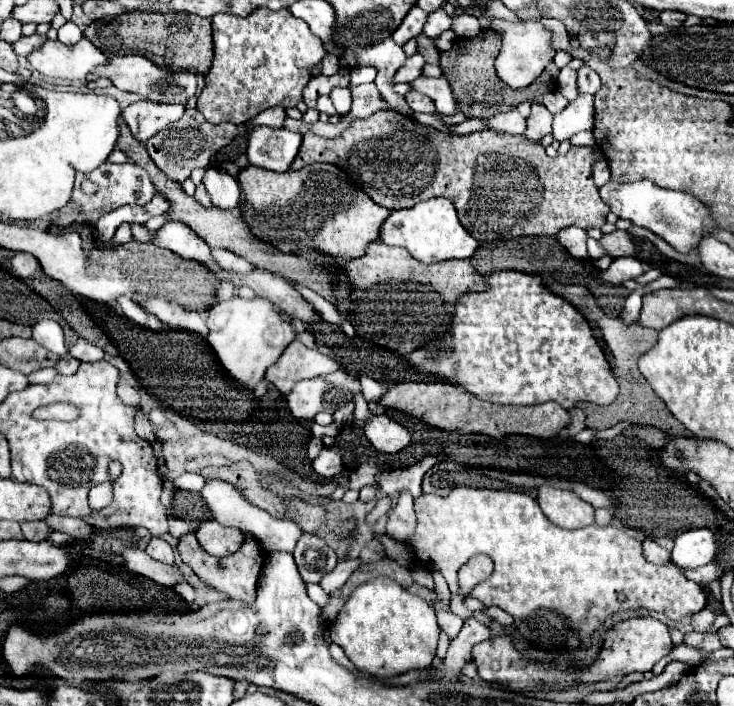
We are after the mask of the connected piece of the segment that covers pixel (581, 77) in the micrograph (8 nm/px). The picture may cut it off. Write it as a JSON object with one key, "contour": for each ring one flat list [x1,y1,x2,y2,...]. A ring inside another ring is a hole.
{"contour":[[580,67,578,69,578,91,580,93,596,93,600,89,600,77,594,69,590,67]]}

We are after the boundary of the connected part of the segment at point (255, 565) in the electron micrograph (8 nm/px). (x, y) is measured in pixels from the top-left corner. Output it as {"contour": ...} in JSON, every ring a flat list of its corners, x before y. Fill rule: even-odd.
{"contour":[[192,533,180,537,178,551,180,551,182,561,204,581,206,587,216,589,218,593,224,593,228,599,254,603,254,599,256,599,256,585,258,585,258,577,260,577,262,565,266,561,266,553,264,553,264,549,260,547,258,539,252,533,244,533,244,537,246,539,244,539,242,547,234,555,228,555,228,557,212,557,210,553,206,553,200,547,200,543,196,541,196,537]]}

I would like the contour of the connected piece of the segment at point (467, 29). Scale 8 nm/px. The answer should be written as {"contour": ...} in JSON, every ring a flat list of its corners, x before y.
{"contour":[[458,15,454,21,452,21,452,31,458,35,458,37,476,37,480,33,480,27,478,27,478,19,472,17,472,15]]}

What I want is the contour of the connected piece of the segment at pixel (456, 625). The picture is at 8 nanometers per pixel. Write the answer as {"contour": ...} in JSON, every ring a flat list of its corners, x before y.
{"contour":[[438,611,436,615,438,615,438,623,440,623,440,627,448,633,450,639,454,639,454,637,458,635,458,631,462,629,462,623,464,623,464,621,462,621,458,615,450,613,450,611]]}

